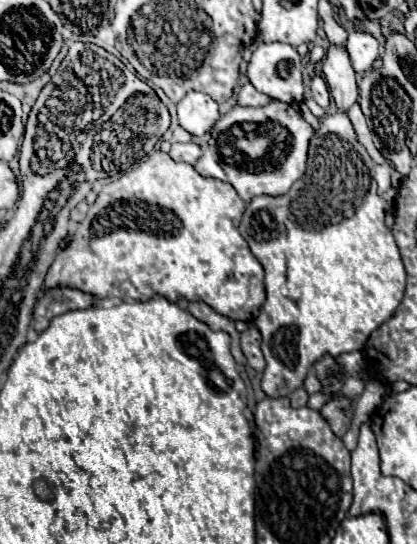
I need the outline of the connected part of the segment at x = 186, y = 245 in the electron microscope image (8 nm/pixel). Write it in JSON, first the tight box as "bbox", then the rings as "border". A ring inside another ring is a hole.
{"bbox":[45,150,265,321],"border":[[[161,150],[151,151],[145,159],[101,189],[85,219],[69,233],[71,241],[57,251],[47,271],[45,287],[67,285],[87,291],[97,299],[149,301],[153,295],[161,295],[171,303],[179,299],[203,301],[213,311],[233,321],[253,321],[265,301],[265,285],[261,263],[239,235],[243,211],[245,203],[229,183],[201,177],[193,165],[177,163]],[[93,223],[103,225],[103,235],[93,233]]]}

